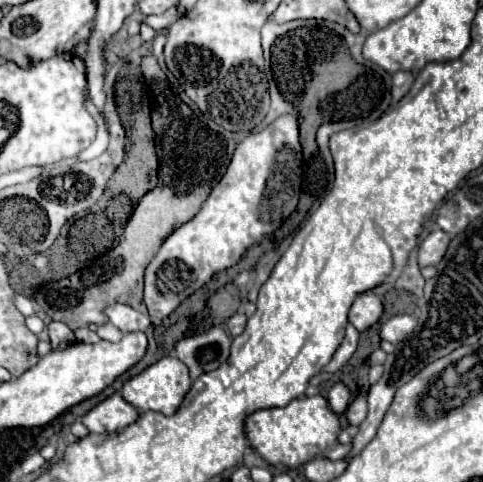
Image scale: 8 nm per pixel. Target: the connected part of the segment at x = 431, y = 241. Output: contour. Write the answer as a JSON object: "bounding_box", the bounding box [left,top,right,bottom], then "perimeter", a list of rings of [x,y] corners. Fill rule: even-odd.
{"bounding_box":[417,230,451,266],"perimeter":[[[433,230],[421,244],[419,244],[419,250],[417,250],[417,260],[419,260],[419,266],[437,266],[439,260],[443,258],[445,250],[447,250],[447,244],[449,244],[451,236],[443,230]]]}

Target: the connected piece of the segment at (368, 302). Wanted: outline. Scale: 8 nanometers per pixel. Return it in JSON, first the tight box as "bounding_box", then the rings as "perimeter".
{"bounding_box":[349,290,383,330],"perimeter":[[[371,290],[359,294],[349,310],[349,322],[359,330],[367,330],[369,326],[373,326],[383,314],[383,302],[377,294],[373,294]]]}

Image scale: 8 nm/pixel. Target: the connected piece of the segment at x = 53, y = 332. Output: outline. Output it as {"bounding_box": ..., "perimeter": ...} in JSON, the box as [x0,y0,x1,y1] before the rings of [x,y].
{"bounding_box":[47,320,75,350],"perimeter":[[[51,320],[47,324],[47,334],[49,334],[53,350],[63,350],[63,348],[67,348],[69,344],[75,342],[73,330],[65,322],[59,322],[59,320]]]}

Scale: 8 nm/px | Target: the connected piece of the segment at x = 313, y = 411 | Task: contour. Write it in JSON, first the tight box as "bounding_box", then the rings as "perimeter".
{"bounding_box":[245,396,339,466],"perimeter":[[[301,396],[291,400],[283,408],[267,408],[267,410],[257,410],[245,420],[245,436],[255,448],[261,458],[265,458],[271,466],[299,466],[311,460],[317,454],[323,454],[327,448],[331,448],[337,442],[339,434],[339,418],[337,414],[329,408],[327,400],[319,396]]]}

